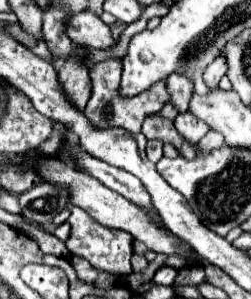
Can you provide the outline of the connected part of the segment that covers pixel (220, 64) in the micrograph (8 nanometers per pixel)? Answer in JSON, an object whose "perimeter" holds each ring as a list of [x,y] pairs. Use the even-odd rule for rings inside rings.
{"perimeter":[[[219,56],[219,58],[215,58],[215,60],[207,66],[207,70],[205,70],[205,74],[203,74],[203,80],[205,80],[205,84],[207,84],[209,88],[213,88],[213,86],[219,84],[221,76],[225,76],[225,58]]]}

